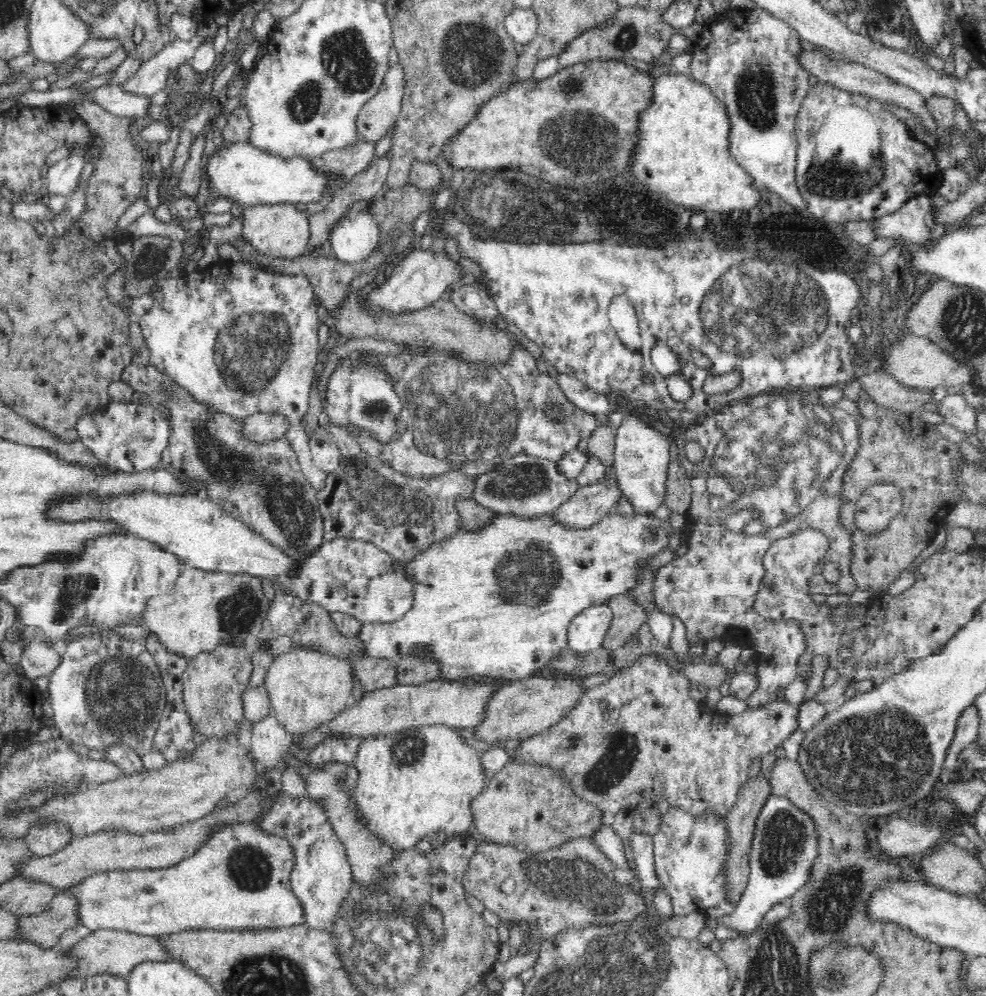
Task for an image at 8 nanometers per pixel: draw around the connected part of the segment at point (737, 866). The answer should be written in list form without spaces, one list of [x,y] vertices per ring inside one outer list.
[[[759,772],[757,776],[747,778],[742,786],[737,790],[737,797],[734,804],[728,809],[725,822],[730,839],[730,852],[728,852],[728,864],[726,864],[726,881],[728,881],[728,899],[726,908],[735,906],[747,884],[750,874],[749,860],[752,852],[752,842],[754,842],[760,814],[768,802],[768,798],[773,795],[770,786],[770,772]]]

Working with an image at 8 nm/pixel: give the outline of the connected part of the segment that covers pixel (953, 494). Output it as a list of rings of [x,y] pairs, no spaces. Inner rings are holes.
[[[864,388],[858,392],[858,398],[854,402],[858,408],[858,416],[853,417],[857,422],[858,444],[855,455],[841,480],[837,524],[845,528],[851,538],[849,569],[851,577],[856,580],[857,588],[878,594],[900,576],[902,571],[934,540],[938,532],[945,529],[945,518],[948,513],[952,512],[956,504],[965,500],[960,474],[964,472],[964,468],[968,468],[969,463],[968,456],[964,456],[964,448],[956,445],[957,442],[952,440],[952,436],[944,436],[944,432],[940,432],[940,428],[936,428],[932,420],[924,416],[924,410],[916,410],[912,414],[908,411],[889,409],[886,405],[874,402]],[[874,483],[896,483],[900,486],[903,490],[903,508],[901,514],[892,520],[891,528],[867,538],[856,528],[855,504]]]

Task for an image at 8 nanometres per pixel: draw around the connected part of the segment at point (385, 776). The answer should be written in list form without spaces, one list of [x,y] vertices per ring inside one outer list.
[[[430,724],[364,739],[354,764],[360,774],[354,792],[356,806],[369,828],[401,852],[424,838],[472,833],[472,800],[490,780],[480,752],[464,740],[459,728]]]

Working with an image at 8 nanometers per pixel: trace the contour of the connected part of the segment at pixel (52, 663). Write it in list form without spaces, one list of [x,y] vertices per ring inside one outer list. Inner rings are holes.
[[[37,637],[21,652],[20,665],[23,674],[36,679],[48,676],[59,663],[59,656],[50,643],[43,642],[42,638]]]

